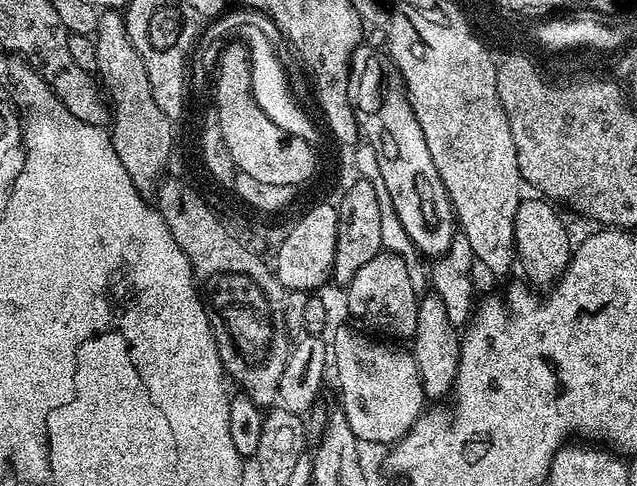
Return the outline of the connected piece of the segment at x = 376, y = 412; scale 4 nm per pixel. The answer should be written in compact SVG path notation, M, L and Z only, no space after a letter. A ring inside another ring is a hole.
M342 327L334 331L332 367L338 370L338 395L342 398L339 399L340 406L359 444L393 445L410 432L424 410L422 378L409 350L401 351L398 348L401 346L354 331L345 331Z

